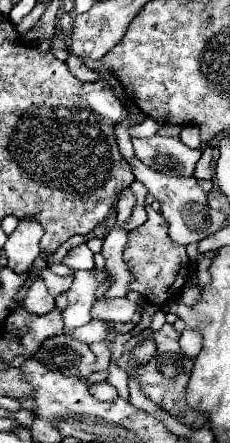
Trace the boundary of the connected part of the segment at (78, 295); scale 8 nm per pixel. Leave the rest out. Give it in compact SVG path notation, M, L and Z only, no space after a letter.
M76 271L74 283L68 289L68 307L62 311L64 327L80 327L90 321L90 309L96 301L96 289L106 279L98 279L98 271Z

